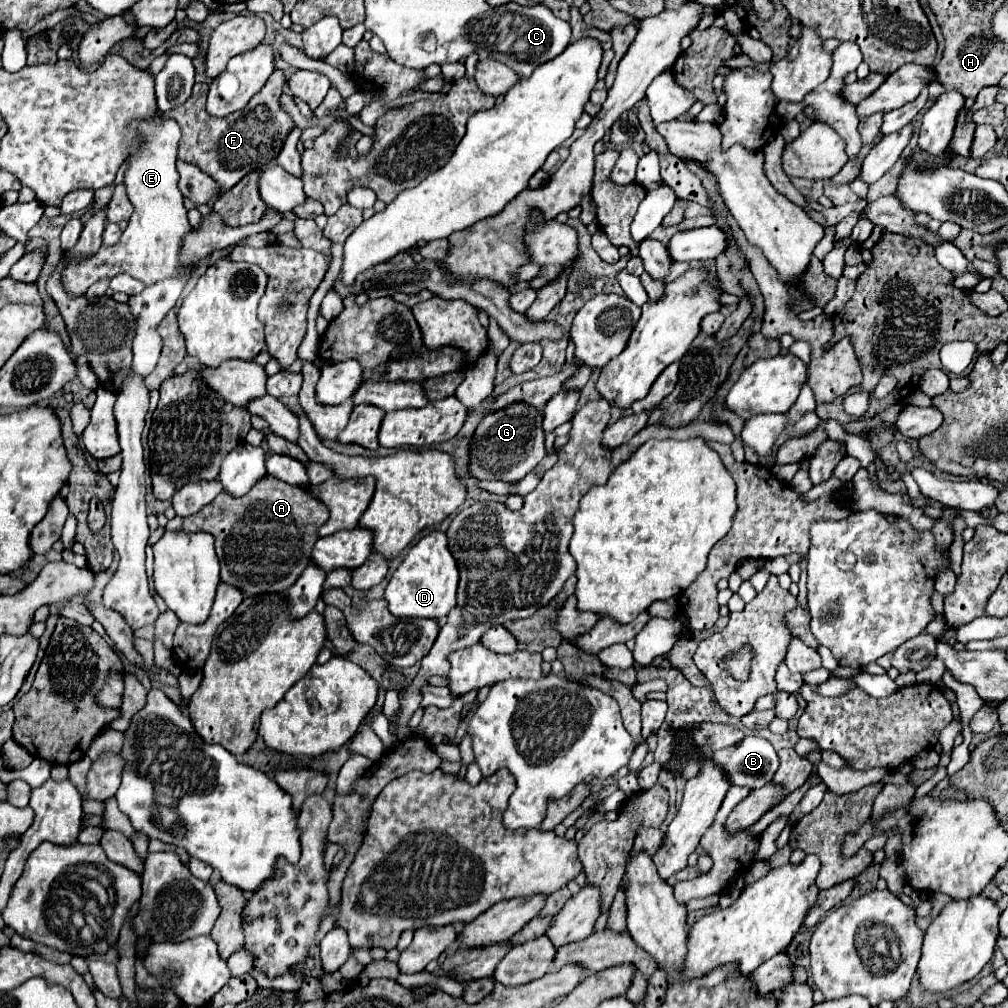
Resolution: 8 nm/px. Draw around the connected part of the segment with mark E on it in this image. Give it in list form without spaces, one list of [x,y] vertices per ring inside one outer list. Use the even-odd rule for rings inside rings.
[[[157,112],[153,118],[131,122],[129,128],[137,136],[135,144],[127,150],[127,170],[123,180],[127,196],[133,204],[129,226],[117,244],[103,246],[93,254],[71,258],[67,262],[61,272],[61,284],[69,296],[83,296],[91,284],[111,280],[117,274],[129,274],[145,286],[179,274],[177,256],[181,234],[185,236],[185,232],[191,232],[187,210],[183,206],[183,194],[177,186],[179,172],[175,168],[181,138],[179,124],[173,122],[173,118],[161,118],[161,112]]]

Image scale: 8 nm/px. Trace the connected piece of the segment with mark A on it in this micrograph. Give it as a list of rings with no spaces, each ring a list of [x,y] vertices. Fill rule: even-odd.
[[[263,476],[241,498],[221,492],[201,512],[185,518],[183,530],[211,534],[221,564],[221,582],[239,588],[245,596],[259,596],[283,592],[301,576],[309,566],[309,548],[317,542],[315,532],[325,524],[327,514],[307,488]]]

